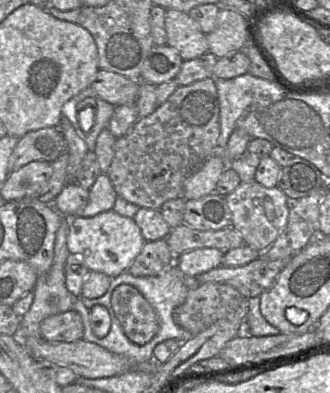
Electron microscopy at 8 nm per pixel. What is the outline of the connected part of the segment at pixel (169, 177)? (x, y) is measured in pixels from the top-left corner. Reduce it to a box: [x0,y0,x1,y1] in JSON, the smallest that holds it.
[106,77,220,210]

